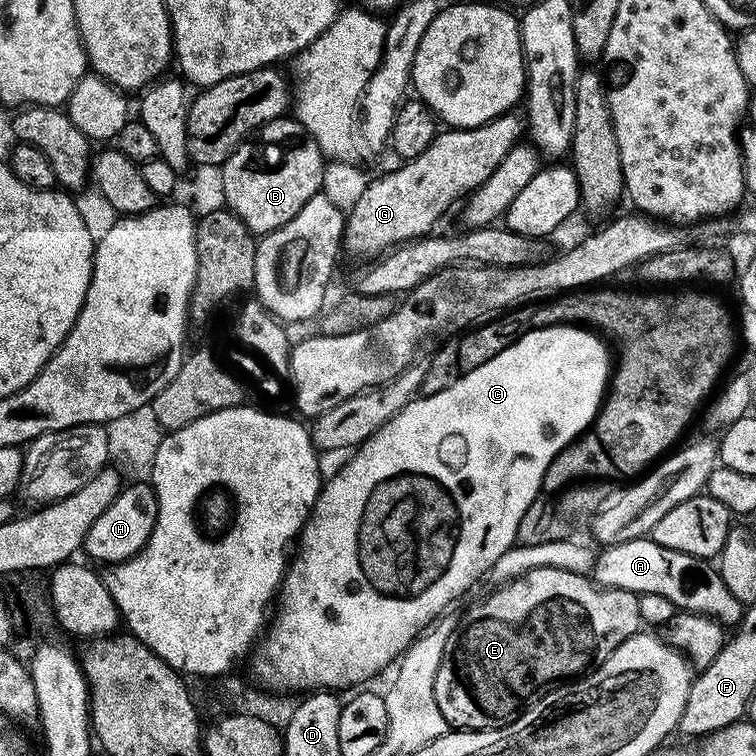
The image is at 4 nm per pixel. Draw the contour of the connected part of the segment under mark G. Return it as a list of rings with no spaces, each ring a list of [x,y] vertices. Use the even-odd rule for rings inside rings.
[[[507,114],[476,128],[466,130],[447,129],[437,133],[432,144],[415,160],[401,163],[398,169],[374,180],[371,179],[360,199],[347,213],[344,227],[343,251],[360,258],[375,259],[390,249],[429,235],[434,224],[443,216],[450,204],[460,196],[472,194],[498,168],[502,158],[521,143],[526,124],[516,114]]]

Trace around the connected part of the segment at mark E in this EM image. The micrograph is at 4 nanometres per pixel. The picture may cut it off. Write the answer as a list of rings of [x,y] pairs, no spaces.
[[[532,569],[516,580],[499,585],[485,600],[478,601],[468,613],[461,615],[460,625],[446,642],[434,678],[434,698],[446,724],[456,730],[502,728],[513,723],[545,690],[587,676],[602,666],[627,636],[641,631],[639,601],[640,596],[635,592],[602,588],[587,575],[565,569]]]

